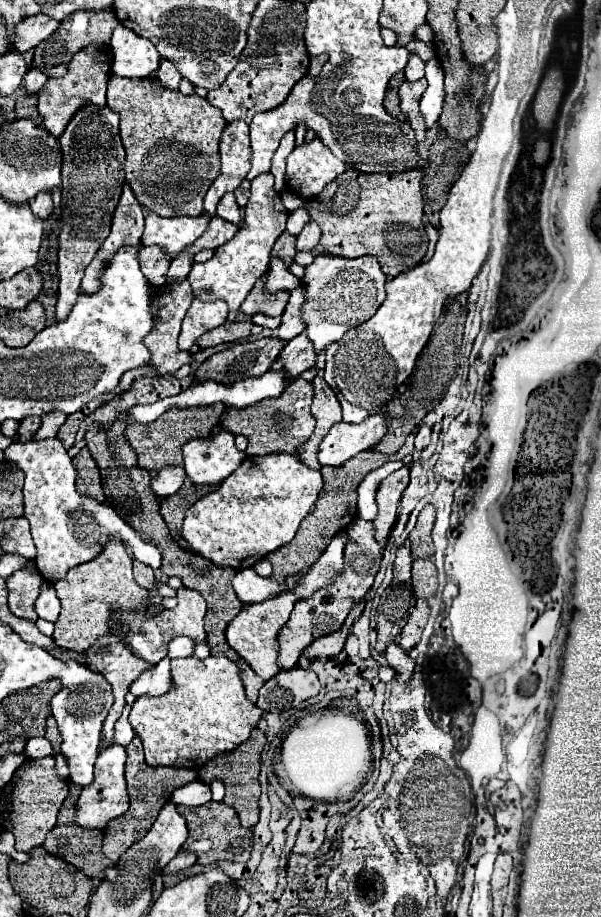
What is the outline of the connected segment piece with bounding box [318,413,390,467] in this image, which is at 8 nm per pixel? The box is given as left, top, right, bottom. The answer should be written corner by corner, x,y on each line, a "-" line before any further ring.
376,413
362,423
336,423
320,443
318,459
322,465
344,465
354,455
376,447
388,433
390,415

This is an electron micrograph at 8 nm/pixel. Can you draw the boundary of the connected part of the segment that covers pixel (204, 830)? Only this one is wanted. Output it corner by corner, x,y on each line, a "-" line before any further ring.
208,801
200,807
176,807
178,813
188,823
188,839
184,843
184,851
192,851
198,855
200,865
230,861
230,863
244,863
252,851
252,831
240,827
238,815
232,807
216,801

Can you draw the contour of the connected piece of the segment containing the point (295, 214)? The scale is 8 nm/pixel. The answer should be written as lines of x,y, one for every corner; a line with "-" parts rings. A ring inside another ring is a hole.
296,209
288,215
288,221
286,221
286,231
292,233
292,235
298,235
300,229
304,227
304,223
308,223
308,213
304,209

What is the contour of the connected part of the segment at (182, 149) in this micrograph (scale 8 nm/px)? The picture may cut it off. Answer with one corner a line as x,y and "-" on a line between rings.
120,79
108,81
108,105
120,113
120,137
126,149
126,181
142,207
160,217
198,217
202,213
202,199
220,173
218,139
226,121
220,111
198,95
182,95
180,91
166,89
158,79

